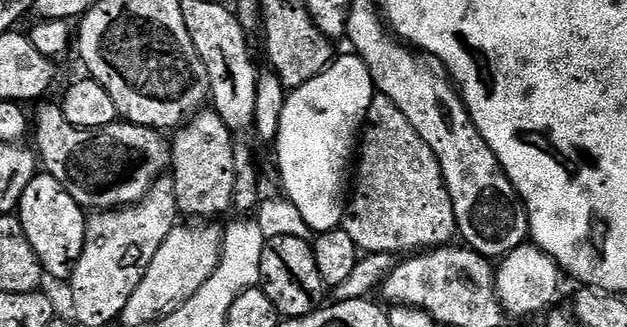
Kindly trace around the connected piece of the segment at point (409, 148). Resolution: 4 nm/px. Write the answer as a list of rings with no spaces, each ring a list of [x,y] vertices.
[[[376,95],[370,103],[368,119],[364,123],[362,136],[358,142],[354,188],[346,205],[342,227],[348,232],[350,239],[354,239],[357,250],[365,254],[408,255],[413,251],[428,251],[433,247],[447,246],[451,242],[448,240],[457,236],[454,207],[448,188],[444,186],[440,160],[434,155],[434,151],[430,151],[430,147],[426,147],[422,135],[418,135],[418,131],[410,127],[410,119],[406,119],[402,111],[398,111],[398,107],[389,97]]]

